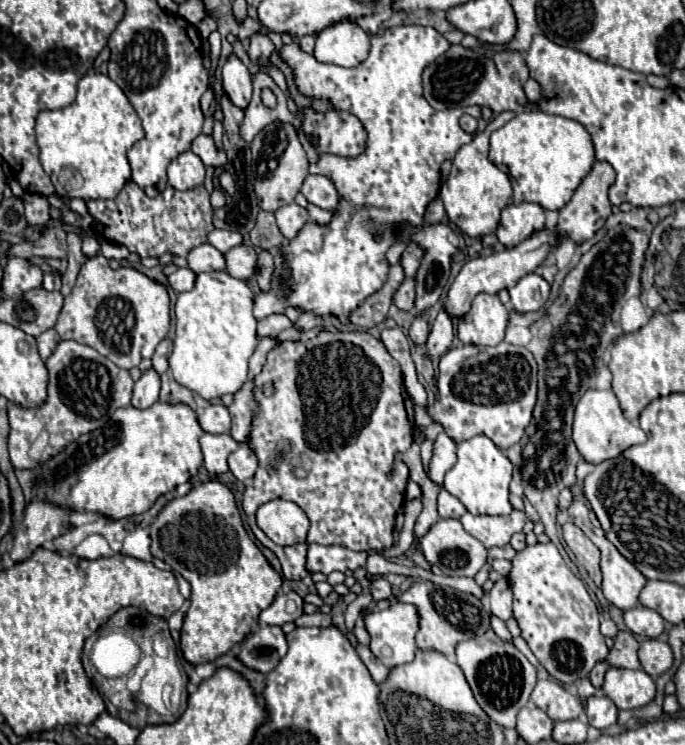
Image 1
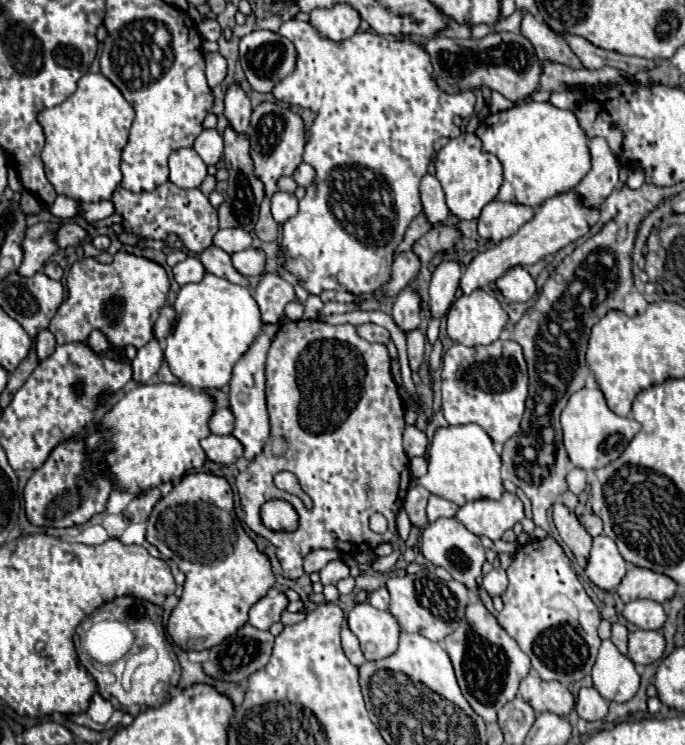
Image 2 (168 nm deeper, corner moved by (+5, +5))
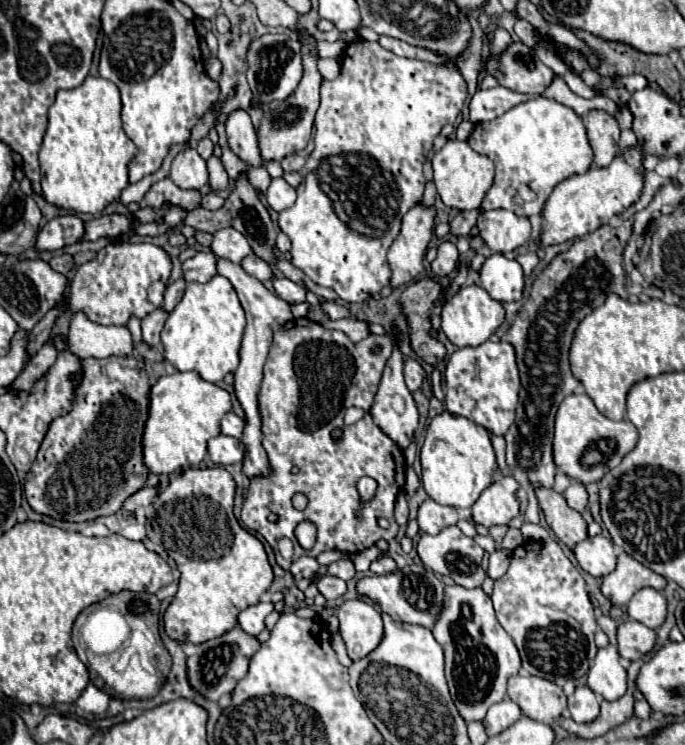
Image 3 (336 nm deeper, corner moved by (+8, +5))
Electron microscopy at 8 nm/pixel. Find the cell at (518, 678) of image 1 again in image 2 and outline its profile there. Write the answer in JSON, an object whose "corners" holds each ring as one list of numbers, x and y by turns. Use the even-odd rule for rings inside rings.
{"corners":[[480,600,468,606,466,618,444,640,444,648,450,654,464,698,486,722,496,722,498,710,516,698,522,678,528,676,530,658,520,650,516,640,506,634]]}

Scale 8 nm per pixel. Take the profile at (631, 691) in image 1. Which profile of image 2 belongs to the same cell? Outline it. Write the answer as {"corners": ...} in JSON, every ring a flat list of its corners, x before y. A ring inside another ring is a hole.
{"corners":[[610,639,602,640,598,660,592,668,594,688,604,700,628,702,640,688,640,674,630,658,622,656]]}

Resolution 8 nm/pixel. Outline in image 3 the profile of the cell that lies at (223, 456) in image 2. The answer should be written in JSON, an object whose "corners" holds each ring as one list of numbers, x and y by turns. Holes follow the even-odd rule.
{"corners":[[219,434,209,440,209,458,217,464,235,464,245,458,245,444,239,438]]}

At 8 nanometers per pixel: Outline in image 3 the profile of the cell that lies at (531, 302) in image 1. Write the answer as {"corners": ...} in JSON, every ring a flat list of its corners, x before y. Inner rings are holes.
{"corners":[[491,254,479,270,481,286,497,302,513,302,523,296,523,268,517,260]]}

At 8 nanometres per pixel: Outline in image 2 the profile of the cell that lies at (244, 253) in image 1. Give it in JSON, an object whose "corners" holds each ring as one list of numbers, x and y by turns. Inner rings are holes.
{"corners":[[246,248,230,256,234,268,242,276,262,276,264,274,264,252,256,248]]}

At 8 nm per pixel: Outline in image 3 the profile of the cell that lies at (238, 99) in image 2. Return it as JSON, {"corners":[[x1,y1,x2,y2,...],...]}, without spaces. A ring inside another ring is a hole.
{"corners":[[235,110,233,114,229,114,225,126,229,148,249,166,263,166,263,158,257,146,257,132,249,114,245,110]]}

